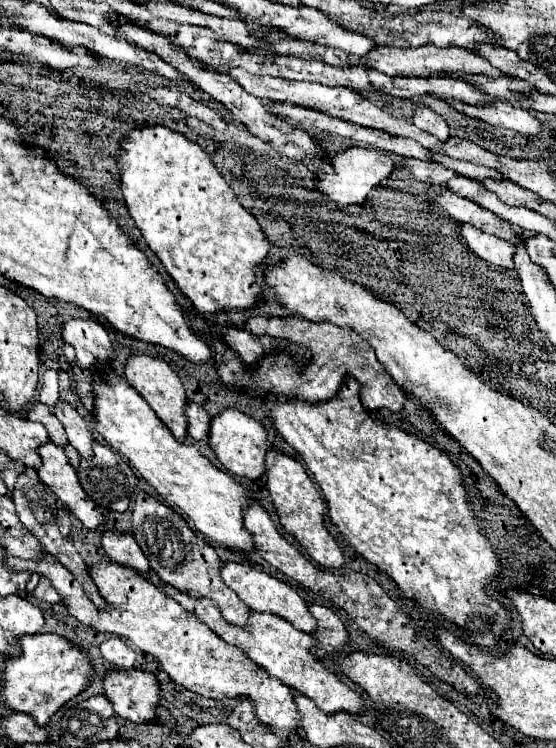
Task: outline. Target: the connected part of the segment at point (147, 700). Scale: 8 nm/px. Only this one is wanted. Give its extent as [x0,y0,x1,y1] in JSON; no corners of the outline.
[102,670,158,724]

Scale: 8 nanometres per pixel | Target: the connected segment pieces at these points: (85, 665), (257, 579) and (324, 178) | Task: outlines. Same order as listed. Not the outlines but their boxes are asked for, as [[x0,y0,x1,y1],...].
[[4,634,94,726],[222,562,316,634],[315,146,394,206]]

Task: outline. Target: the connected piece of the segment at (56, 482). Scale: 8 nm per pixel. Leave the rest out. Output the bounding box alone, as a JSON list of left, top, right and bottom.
[38,444,106,530]

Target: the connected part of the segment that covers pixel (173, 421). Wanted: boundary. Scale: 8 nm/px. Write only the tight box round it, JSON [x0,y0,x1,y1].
[124,356,188,442]

